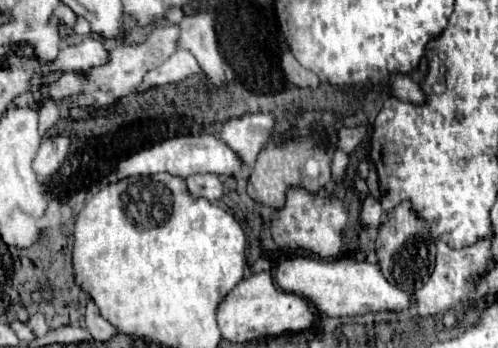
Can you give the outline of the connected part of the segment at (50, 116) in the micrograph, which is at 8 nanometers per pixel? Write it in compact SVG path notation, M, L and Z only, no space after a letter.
M46 101L46 105L42 107L40 111L40 121L38 121L38 131L40 131L40 137L46 135L46 131L56 125L56 121L60 119L60 111L56 109L56 105L52 101Z

